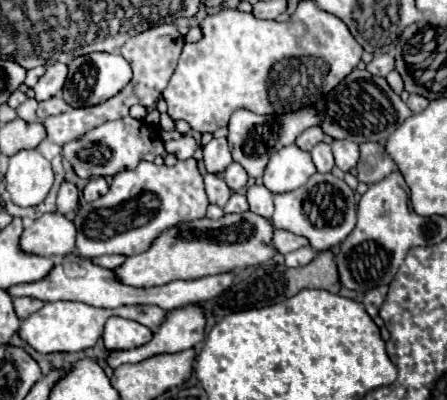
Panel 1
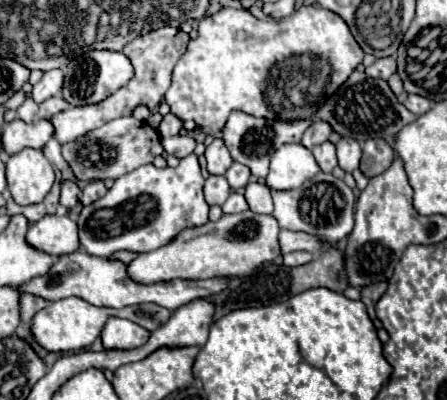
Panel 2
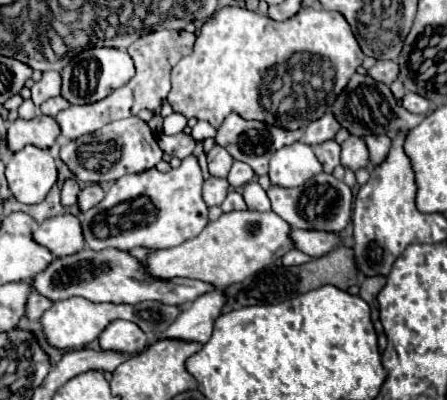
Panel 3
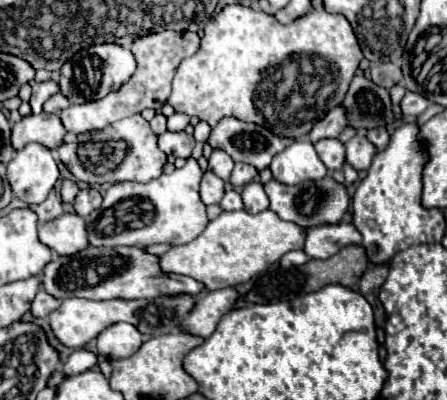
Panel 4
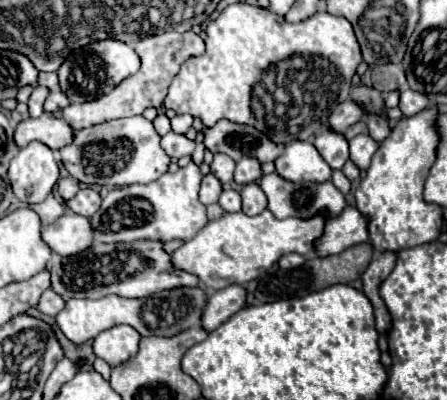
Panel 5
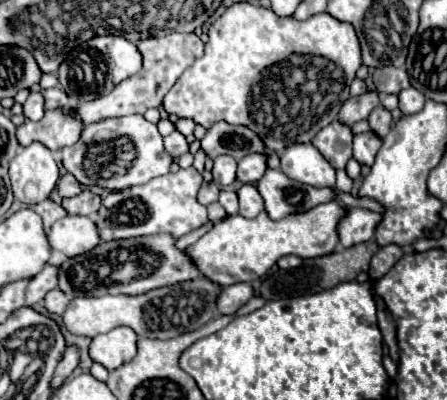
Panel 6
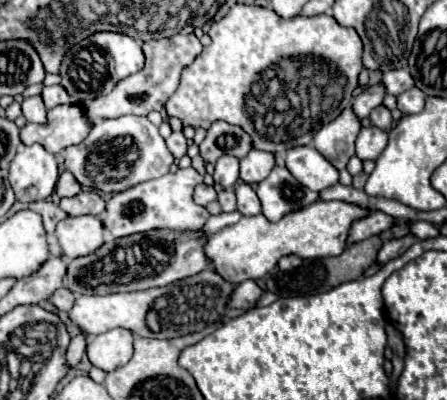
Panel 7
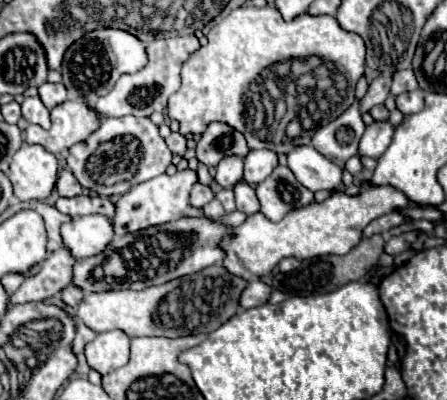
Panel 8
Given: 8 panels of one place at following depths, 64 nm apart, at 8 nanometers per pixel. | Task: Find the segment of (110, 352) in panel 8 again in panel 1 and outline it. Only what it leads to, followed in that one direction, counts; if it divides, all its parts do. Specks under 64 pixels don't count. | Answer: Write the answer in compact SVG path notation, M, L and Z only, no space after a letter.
M114 316L106 322L102 338L106 350L130 350L152 340L152 332L134 320Z

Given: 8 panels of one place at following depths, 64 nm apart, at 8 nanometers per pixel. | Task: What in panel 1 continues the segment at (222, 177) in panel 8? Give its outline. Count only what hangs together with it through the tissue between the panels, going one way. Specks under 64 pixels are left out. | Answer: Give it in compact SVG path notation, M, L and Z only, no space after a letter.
M212 138L212 142L208 142L204 146L204 166L210 174L216 172L224 172L226 166L232 164L232 156L230 156L230 148L226 138Z

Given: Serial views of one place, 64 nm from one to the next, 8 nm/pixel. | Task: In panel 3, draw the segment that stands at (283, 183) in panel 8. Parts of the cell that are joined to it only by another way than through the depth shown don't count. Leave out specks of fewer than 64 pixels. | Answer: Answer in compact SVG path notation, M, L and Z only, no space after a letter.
M322 172L318 174L318 178L312 178L296 188L270 186L268 196L272 202L272 212L276 212L284 222L288 222L290 228L324 230L324 232L340 234L350 224L352 202L354 202L352 190L342 180L336 180L332 174Z

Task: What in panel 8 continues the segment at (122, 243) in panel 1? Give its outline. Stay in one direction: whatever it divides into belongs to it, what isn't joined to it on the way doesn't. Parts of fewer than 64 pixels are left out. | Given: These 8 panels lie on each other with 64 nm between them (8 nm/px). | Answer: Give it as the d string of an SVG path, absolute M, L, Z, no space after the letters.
M190 168L186 170L178 170L174 176L162 174L158 178L146 180L142 184L132 186L126 194L122 194L114 204L116 204L116 212L112 216L112 226L114 226L114 234L124 236L130 232L138 232L150 226L160 226L172 220L180 220L180 218L196 218L196 216L206 216L202 210L192 208L188 196L192 186L198 182L198 174Z

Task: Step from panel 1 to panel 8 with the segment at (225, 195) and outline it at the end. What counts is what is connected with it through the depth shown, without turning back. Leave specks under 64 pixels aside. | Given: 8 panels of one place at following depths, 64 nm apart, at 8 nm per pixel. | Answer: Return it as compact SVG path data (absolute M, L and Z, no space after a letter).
M194 184L192 192L190 192L190 202L192 206L196 208L202 208L206 202L210 202L214 198L214 192L210 190L210 186L204 186L204 184Z

